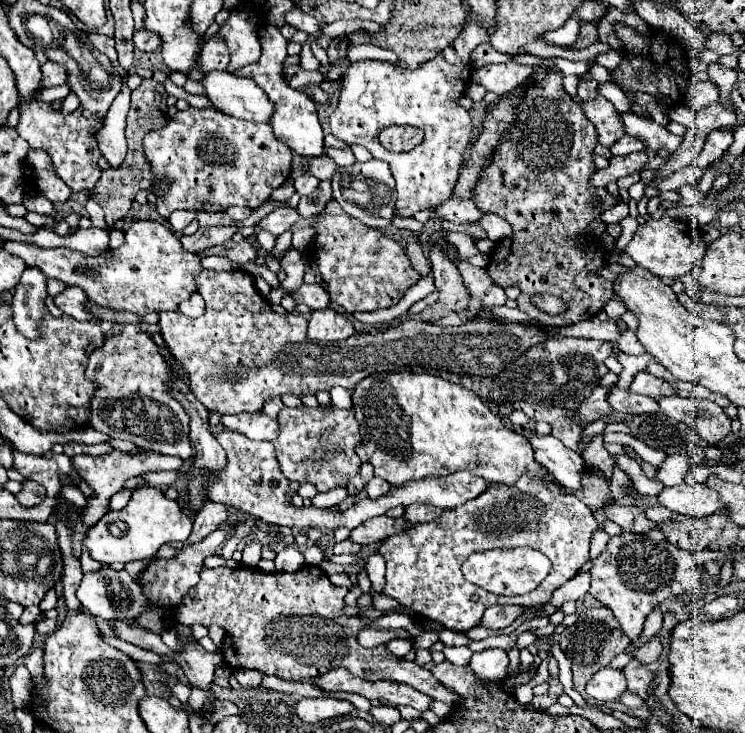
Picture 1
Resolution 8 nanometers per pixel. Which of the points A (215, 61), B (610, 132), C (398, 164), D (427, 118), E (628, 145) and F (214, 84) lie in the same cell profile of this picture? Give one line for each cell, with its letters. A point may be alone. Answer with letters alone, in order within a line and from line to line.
A
B
C D
E
F

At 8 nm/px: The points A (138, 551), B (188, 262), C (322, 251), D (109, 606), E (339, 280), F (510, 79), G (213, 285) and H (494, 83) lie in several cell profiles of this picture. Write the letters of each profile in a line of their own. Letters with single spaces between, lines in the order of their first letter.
A
B
C E
D
F H
G

